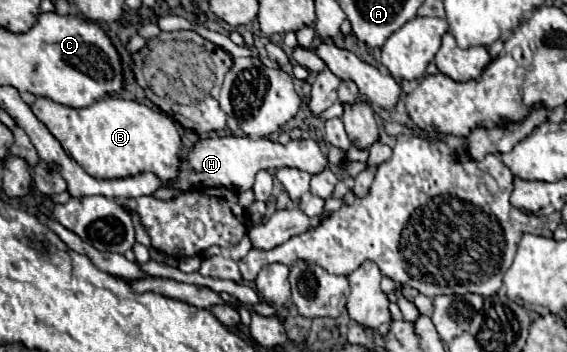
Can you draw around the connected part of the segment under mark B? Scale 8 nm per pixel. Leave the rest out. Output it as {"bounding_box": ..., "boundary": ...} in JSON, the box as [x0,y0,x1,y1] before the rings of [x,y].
{"bounding_box":[32,97,184,185],"boundary":[[[38,97],[32,105],[34,115],[48,127],[48,131],[58,139],[62,149],[72,157],[88,175],[96,179],[118,179],[118,177],[136,177],[138,173],[154,173],[164,185],[172,185],[178,179],[184,145],[176,123],[166,113],[154,111],[138,101],[126,101],[120,97],[104,97],[94,105],[84,109],[72,109],[66,105],[58,105],[52,99]]]}

